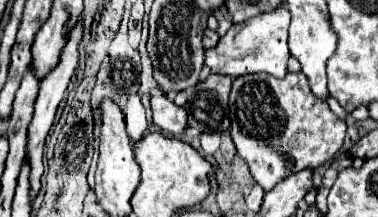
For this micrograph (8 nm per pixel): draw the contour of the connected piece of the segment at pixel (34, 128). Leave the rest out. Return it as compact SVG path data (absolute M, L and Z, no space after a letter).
M79 23L79 27L75 27L75 31L71 31L71 41L67 41L67 47L63 49L63 59L59 61L59 67L55 67L55 71L51 71L51 75L41 83L39 87L39 99L35 101L35 113L33 113L33 119L29 123L29 131L27 131L27 161L29 161L29 167L31 167L31 173L29 173L29 197L31 201L37 197L39 189L41 189L41 175L43 175L43 147L45 147L45 139L49 135L49 129L53 125L53 119L55 119L55 111L65 95L65 89L69 85L69 79L77 67L77 59L79 59L79 41L81 41L81 35L83 35L83 27Z

